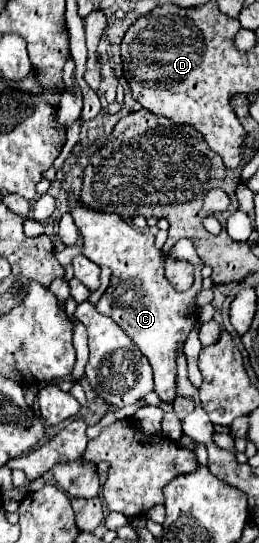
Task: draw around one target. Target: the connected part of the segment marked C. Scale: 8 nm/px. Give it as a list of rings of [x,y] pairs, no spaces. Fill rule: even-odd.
[[[69,194],[69,212],[83,236],[83,254],[99,266],[107,266],[113,270],[111,284],[97,302],[97,310],[105,316],[111,316],[125,334],[143,350],[149,358],[155,378],[155,392],[163,402],[173,400],[175,394],[175,348],[183,342],[189,330],[195,324],[195,306],[191,304],[195,294],[201,290],[201,268],[193,243],[190,240],[179,240],[169,251],[168,255],[175,258],[185,258],[195,268],[195,282],[187,292],[175,290],[165,278],[165,260],[167,256],[153,246],[155,236],[141,234],[133,226],[129,226],[119,214],[105,214],[87,208],[81,200],[75,200]],[[99,222],[99,226],[97,226]]]

